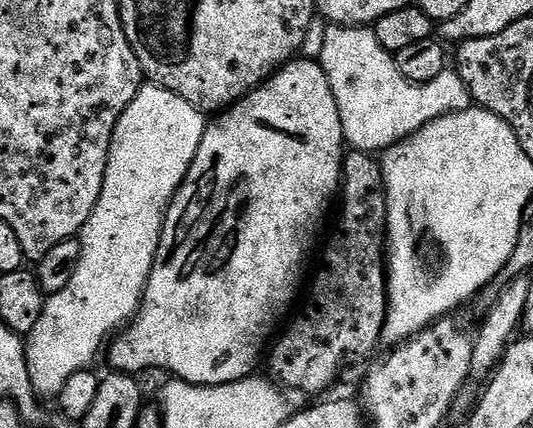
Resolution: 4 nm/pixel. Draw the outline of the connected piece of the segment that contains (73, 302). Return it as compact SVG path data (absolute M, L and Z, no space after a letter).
M156 85L142 86L135 101L131 101L123 117L119 117L99 201L79 236L79 265L67 289L46 298L45 308L35 329L31 329L24 340L27 373L33 394L38 400L56 400L57 395L63 393L63 385L67 385L70 377L75 377L75 373L80 371L90 370L94 366L93 358L100 351L102 354L111 336L120 332L141 308L141 299L145 295L145 286L159 249L165 214L169 211L173 195L180 189L191 169L191 161L195 161L195 153L199 149L199 141L203 141L206 126L206 116L198 107L183 101L183 97L171 93L165 87Z

